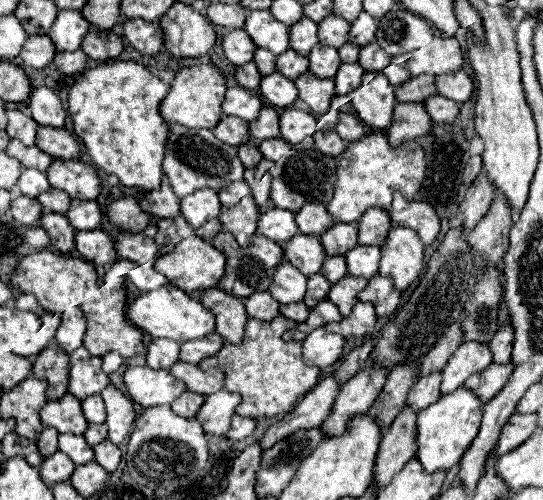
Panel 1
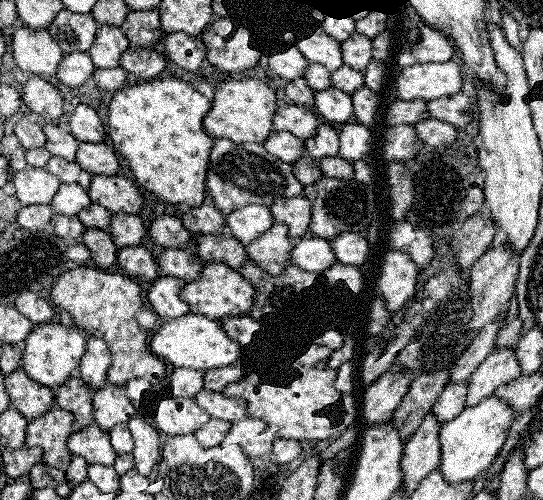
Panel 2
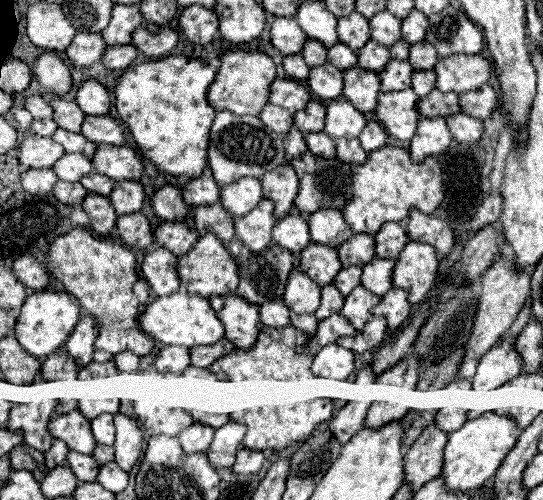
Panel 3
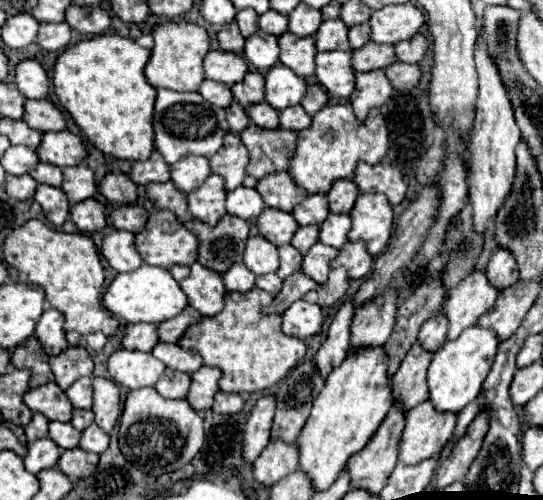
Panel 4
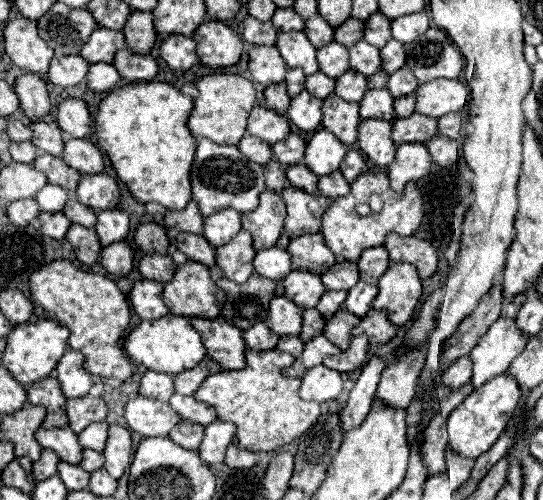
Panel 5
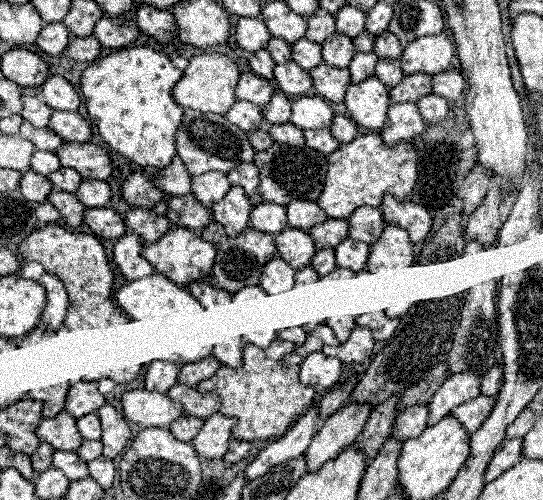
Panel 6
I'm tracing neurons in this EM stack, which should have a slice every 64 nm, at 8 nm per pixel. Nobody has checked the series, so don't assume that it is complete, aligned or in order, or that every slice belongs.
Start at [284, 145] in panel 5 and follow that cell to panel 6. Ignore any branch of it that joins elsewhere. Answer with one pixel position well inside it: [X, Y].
[278, 112]

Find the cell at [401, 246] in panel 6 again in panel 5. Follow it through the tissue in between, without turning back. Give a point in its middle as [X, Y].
[400, 289]

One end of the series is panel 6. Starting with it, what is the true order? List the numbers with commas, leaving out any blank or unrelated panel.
6, 1, 2, 3, 4, 5

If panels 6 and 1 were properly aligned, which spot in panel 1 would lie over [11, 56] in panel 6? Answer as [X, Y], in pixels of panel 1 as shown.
[0, 69]

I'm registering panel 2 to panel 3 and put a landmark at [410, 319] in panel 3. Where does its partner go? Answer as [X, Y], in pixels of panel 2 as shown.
[385, 324]

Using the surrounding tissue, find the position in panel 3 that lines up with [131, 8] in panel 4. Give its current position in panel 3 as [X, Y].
[198, 28]

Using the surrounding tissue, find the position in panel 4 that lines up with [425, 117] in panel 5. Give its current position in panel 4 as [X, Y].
[377, 43]

